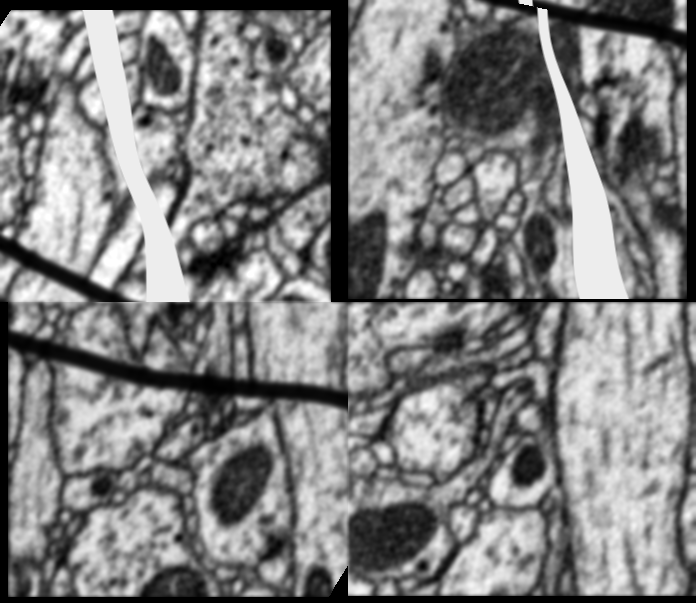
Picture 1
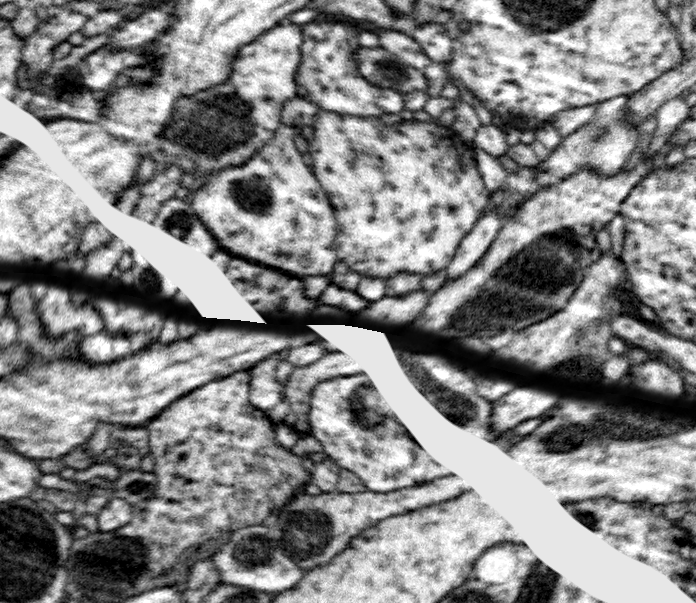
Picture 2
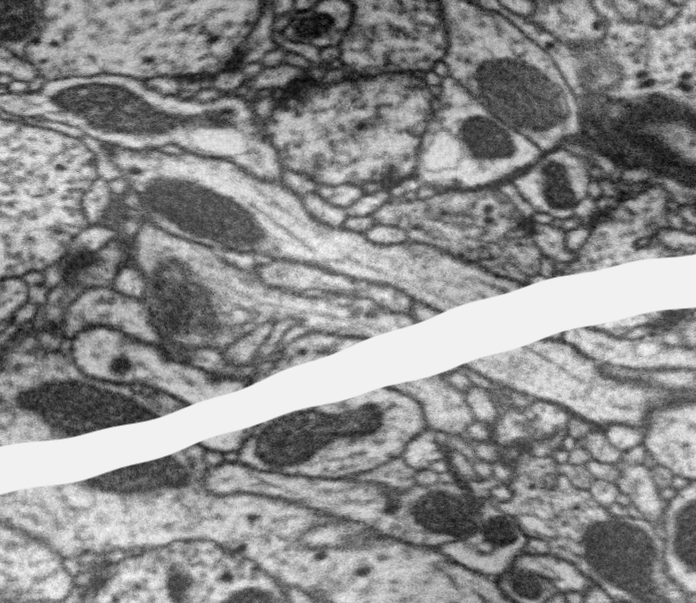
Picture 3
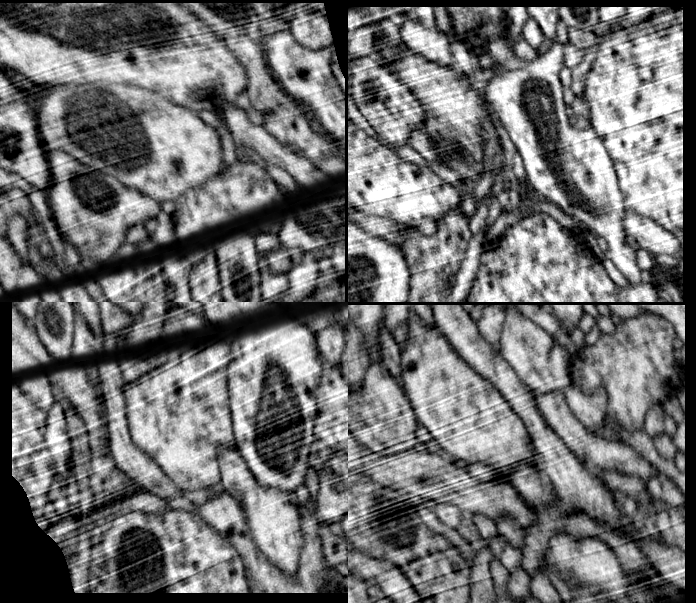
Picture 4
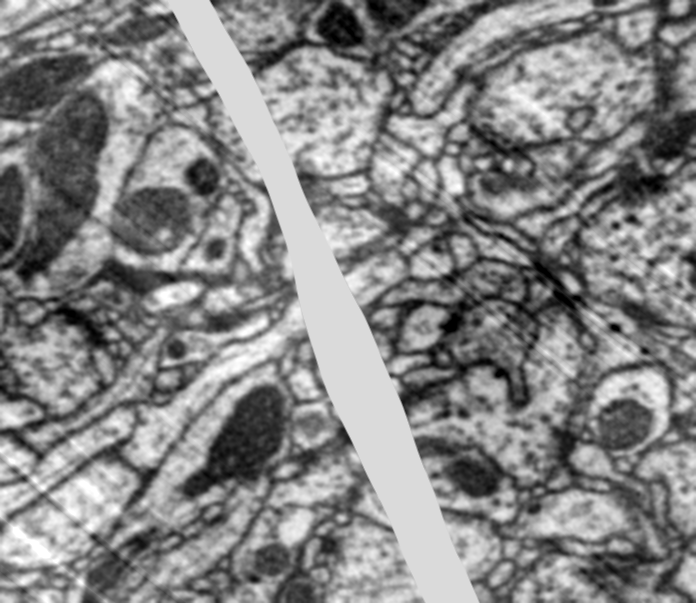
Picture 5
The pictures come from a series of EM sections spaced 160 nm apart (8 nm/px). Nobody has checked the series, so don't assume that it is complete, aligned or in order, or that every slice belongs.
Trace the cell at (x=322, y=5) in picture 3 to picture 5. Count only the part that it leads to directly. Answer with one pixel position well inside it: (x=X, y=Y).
(x=427, y=134)

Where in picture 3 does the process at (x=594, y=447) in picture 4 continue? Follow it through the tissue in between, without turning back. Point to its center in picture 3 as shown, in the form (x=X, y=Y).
(x=551, y=240)

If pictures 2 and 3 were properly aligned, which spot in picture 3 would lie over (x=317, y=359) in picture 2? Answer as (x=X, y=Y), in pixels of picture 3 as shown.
(x=395, y=319)

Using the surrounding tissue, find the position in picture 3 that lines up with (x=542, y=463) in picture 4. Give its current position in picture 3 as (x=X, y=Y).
(x=608, y=385)

